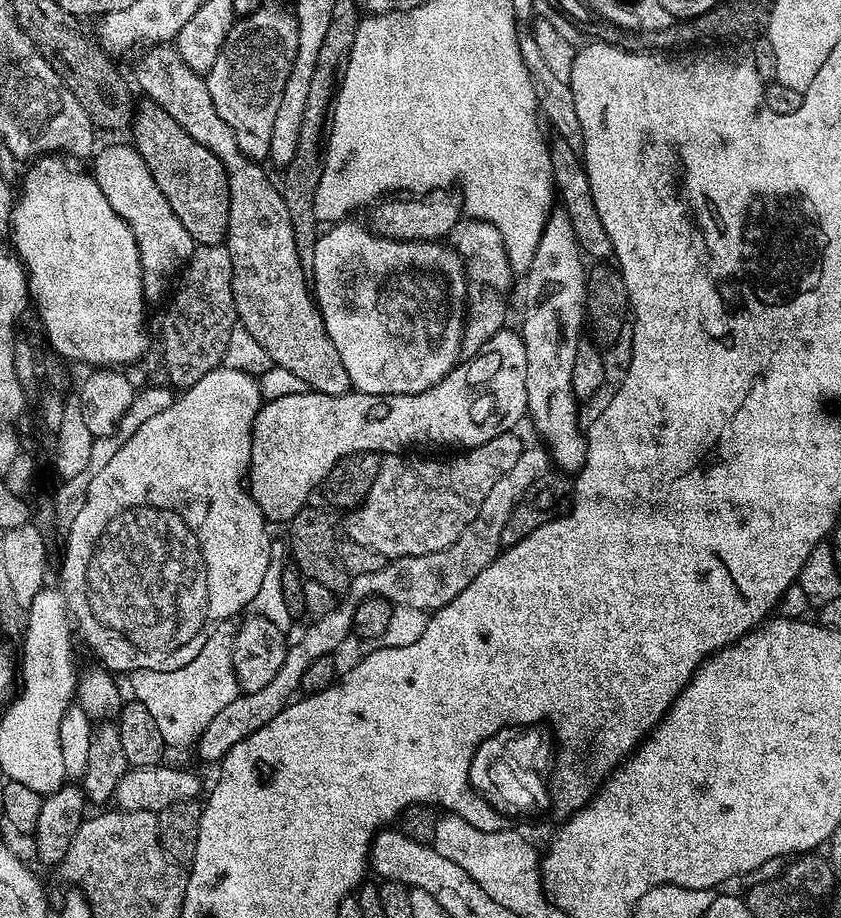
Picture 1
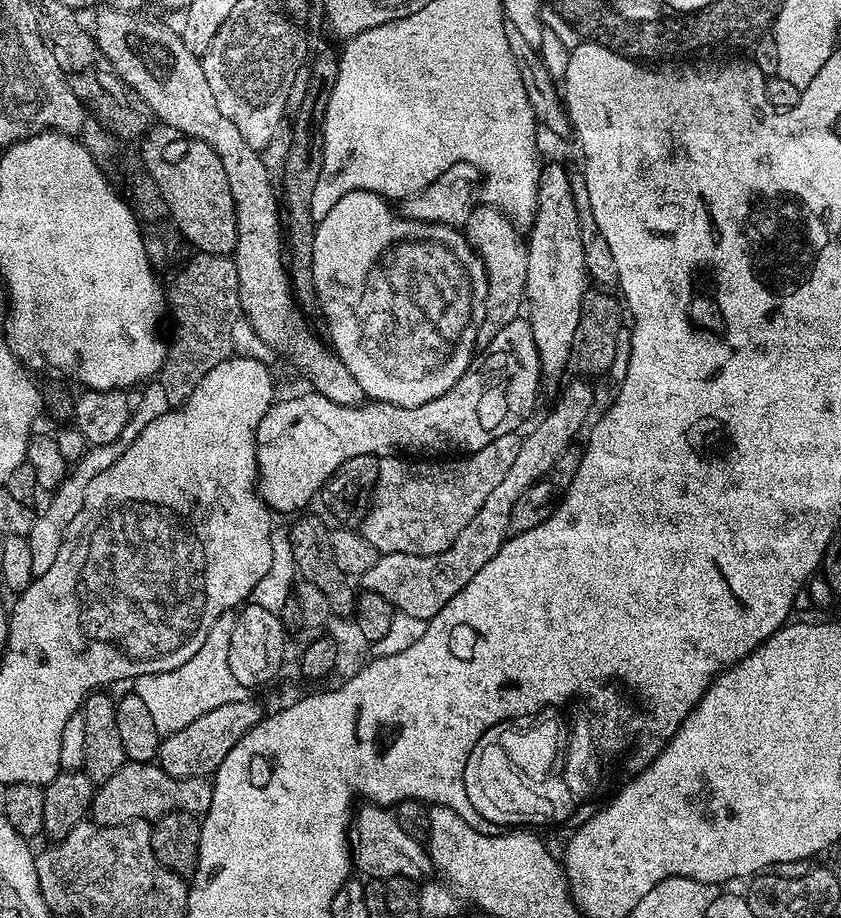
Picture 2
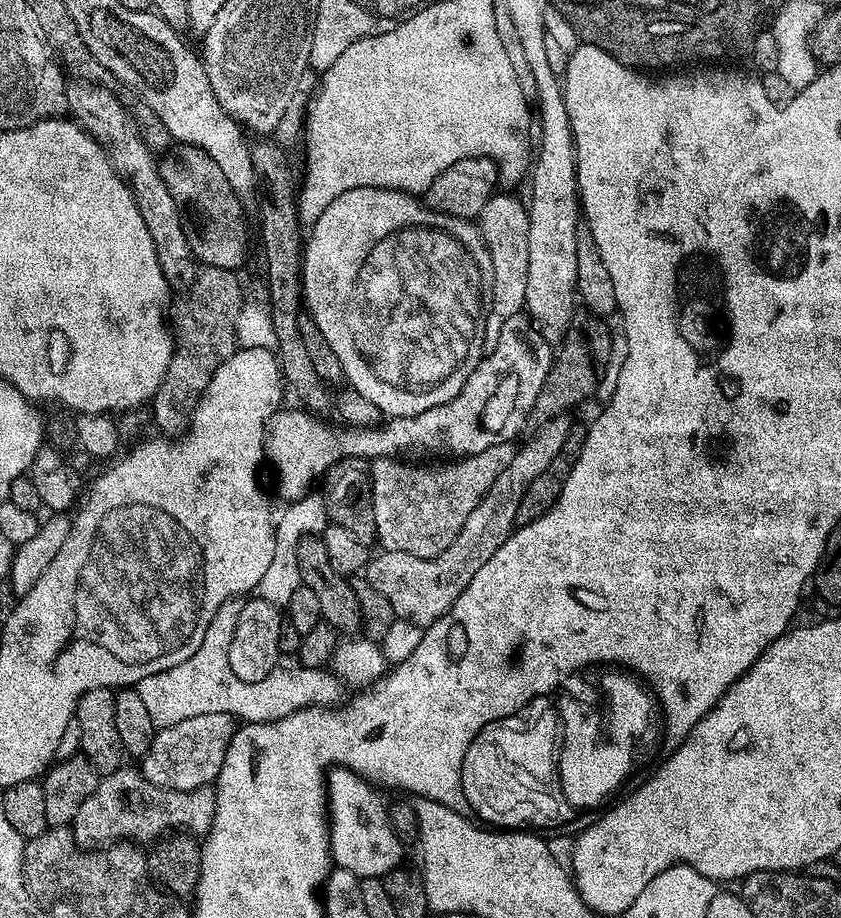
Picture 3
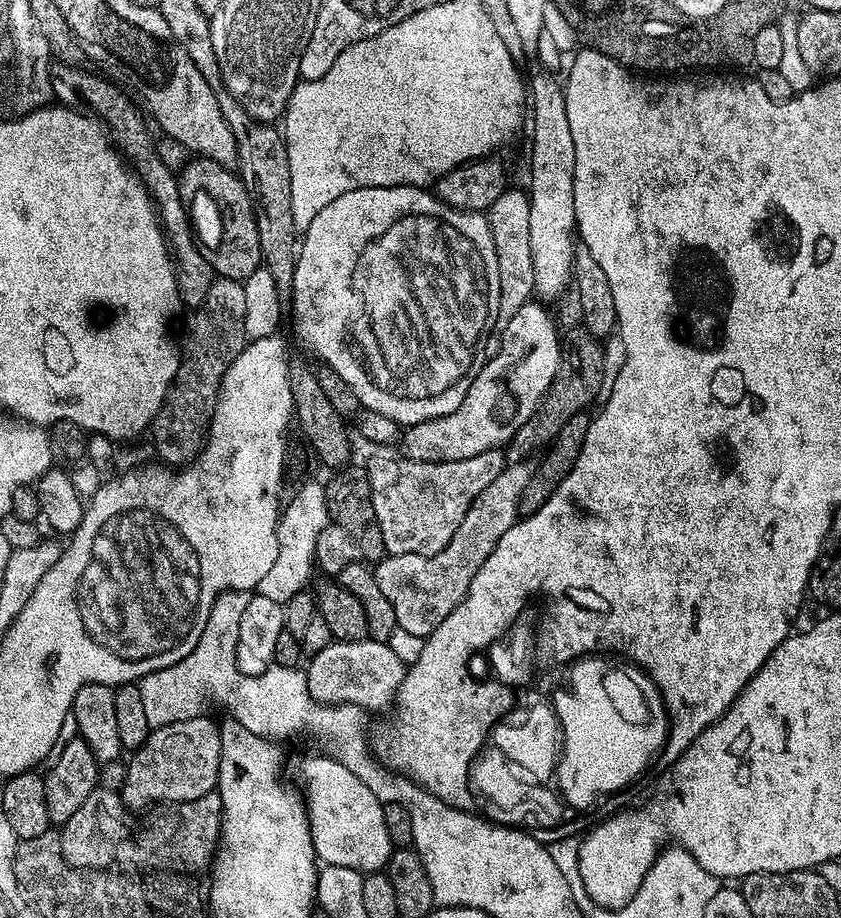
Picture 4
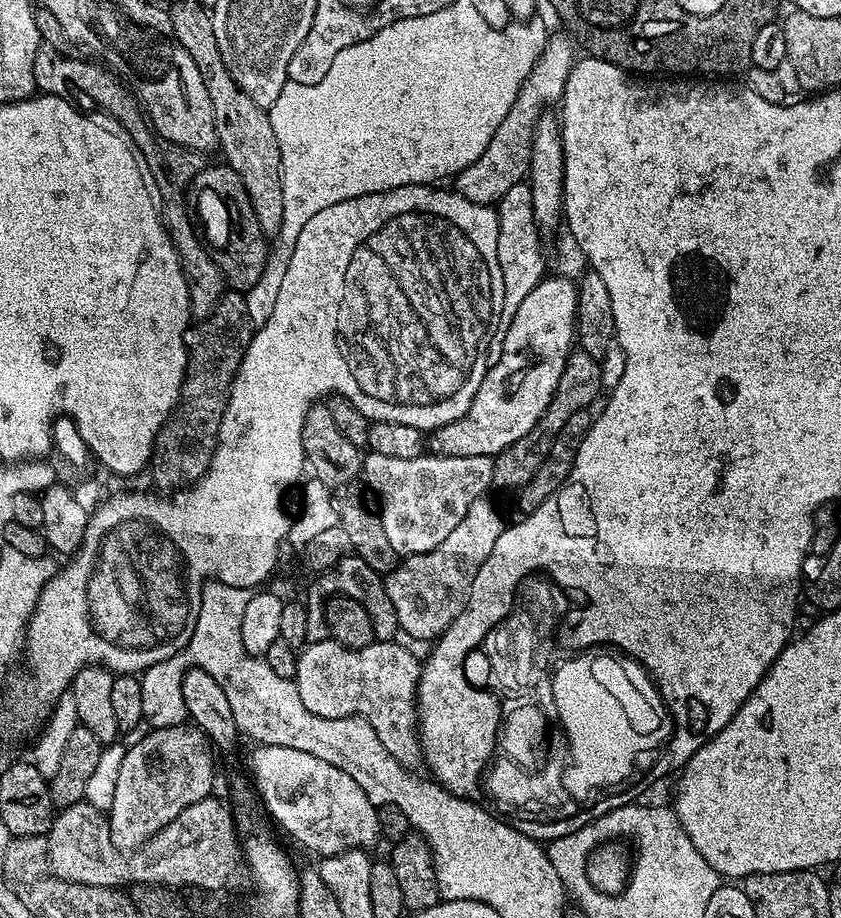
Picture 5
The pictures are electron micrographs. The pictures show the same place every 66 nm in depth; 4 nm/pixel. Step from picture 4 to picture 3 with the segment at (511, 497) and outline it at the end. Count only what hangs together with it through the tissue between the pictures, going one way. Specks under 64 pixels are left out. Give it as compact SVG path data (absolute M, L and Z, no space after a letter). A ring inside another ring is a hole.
M556 417L542 427L535 429L526 443L517 447L509 466L494 480L494 485L478 502L458 537L438 556L430 559L418 558L405 551L381 551L373 555L365 568L364 578L374 590L385 595L394 607L397 619L410 621L421 628L428 627L452 608L469 585L473 575L494 556L506 538L515 531L518 505L531 482L545 472L547 466L558 456L568 437L572 422L569 417Z

